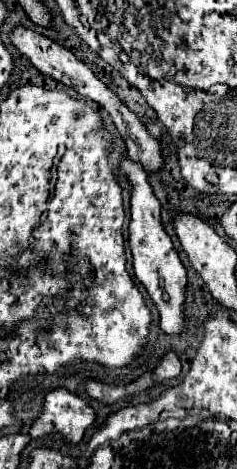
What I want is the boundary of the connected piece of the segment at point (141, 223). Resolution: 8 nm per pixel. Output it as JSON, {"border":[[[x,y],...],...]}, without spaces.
{"border":[[[125,158],[121,162],[121,170],[129,176],[129,182],[133,186],[131,194],[131,224],[129,224],[129,246],[133,254],[133,268],[137,280],[145,286],[151,300],[155,302],[159,316],[161,316],[161,330],[169,336],[177,336],[185,332],[185,288],[187,288],[187,272],[185,266],[179,260],[179,254],[173,248],[171,236],[165,232],[161,222],[161,204],[155,198],[147,174],[141,170],[139,164],[133,164],[133,160]]]}

